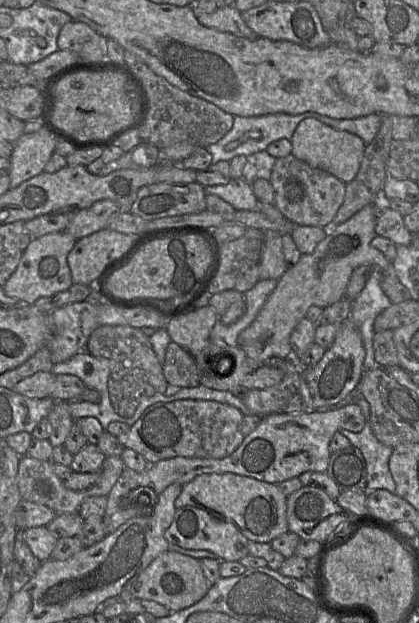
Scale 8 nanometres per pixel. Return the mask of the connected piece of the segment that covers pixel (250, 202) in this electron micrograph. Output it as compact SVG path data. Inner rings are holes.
M242 178L231 179L224 185L204 186L206 194L217 195L236 210L259 210L259 201L253 193L252 184Z

